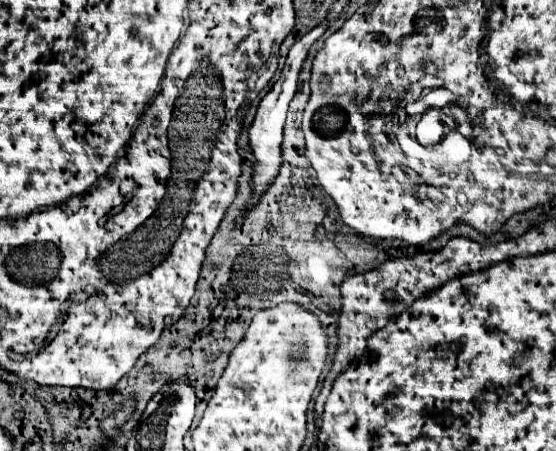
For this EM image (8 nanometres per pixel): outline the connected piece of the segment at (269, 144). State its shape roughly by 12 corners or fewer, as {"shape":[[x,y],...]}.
{"shape":[[327,21],[289,51],[281,77],[261,99],[249,141],[253,199],[281,165],[283,123],[311,45]]}

